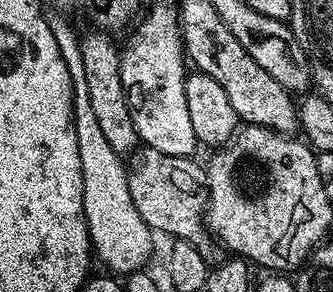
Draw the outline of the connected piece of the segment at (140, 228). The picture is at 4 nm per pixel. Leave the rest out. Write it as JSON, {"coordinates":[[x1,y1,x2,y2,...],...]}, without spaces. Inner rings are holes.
{"coordinates":[[64,16,48,18,50,32,54,32,54,40,58,40,58,48,62,52,62,60,70,70,74,105,76,107,76,135,78,136,78,156,82,156,82,176,84,191,82,192,82,208,88,225,88,235,92,237,92,248,97,259,100,258,109,266,116,276,127,276,143,271,152,254,152,238,154,232,138,216,138,208,134,208,134,200,130,200,130,186,126,166,121,155,110,148,102,128,98,128,98,119,90,109,90,92,86,88,86,72,82,69,82,52,80,38,72,31,72,26]]}

